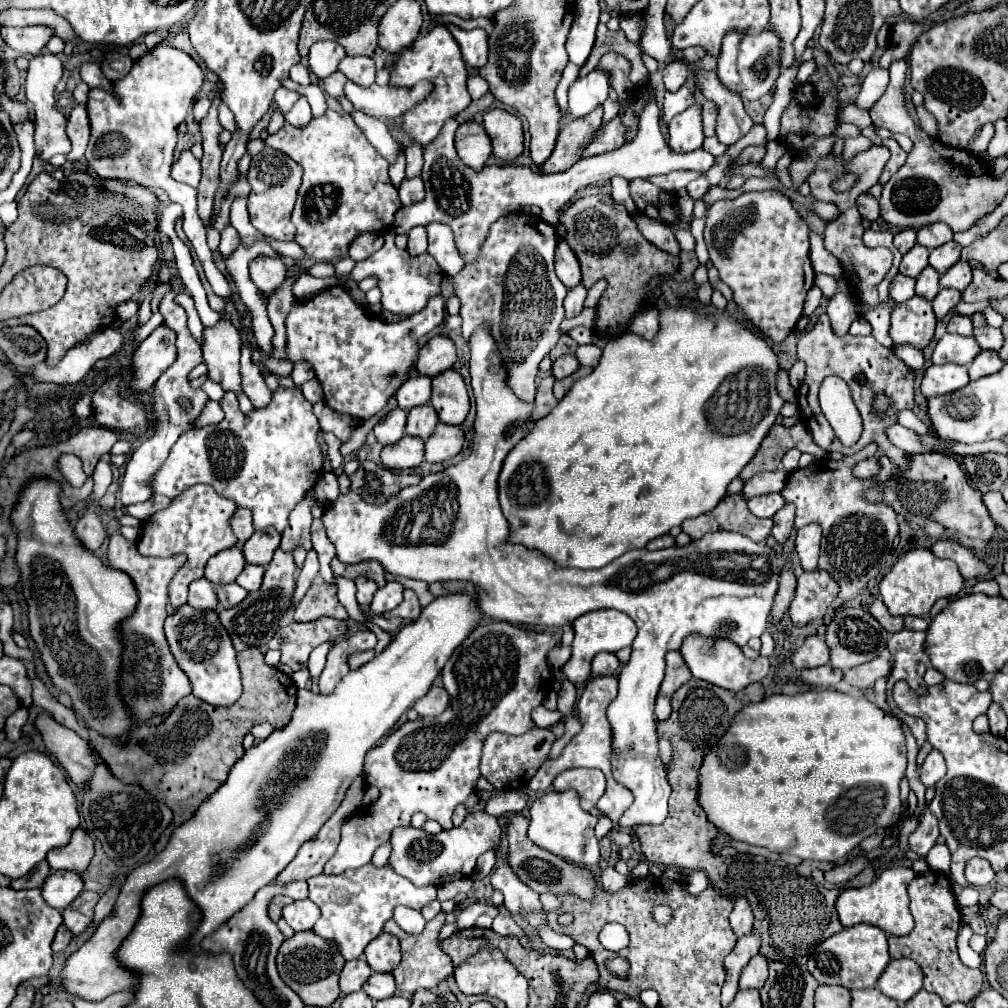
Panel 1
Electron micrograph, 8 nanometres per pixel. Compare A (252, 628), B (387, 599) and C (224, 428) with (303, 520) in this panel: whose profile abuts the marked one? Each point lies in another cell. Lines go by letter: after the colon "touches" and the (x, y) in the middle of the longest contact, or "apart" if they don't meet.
A: touches (284, 551)
B: apart
C: touches (291, 511)

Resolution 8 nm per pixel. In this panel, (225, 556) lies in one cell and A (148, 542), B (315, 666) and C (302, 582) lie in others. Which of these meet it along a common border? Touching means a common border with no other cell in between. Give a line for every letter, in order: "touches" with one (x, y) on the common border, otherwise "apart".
A: touches (214, 555)
B: apart
C: apart

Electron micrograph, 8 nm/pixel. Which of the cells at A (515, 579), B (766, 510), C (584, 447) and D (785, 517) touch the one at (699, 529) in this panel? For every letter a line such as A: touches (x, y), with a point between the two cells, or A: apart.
A: touches (732, 531)
B: touches (753, 514)
C: touches (702, 513)
D: touches (771, 528)

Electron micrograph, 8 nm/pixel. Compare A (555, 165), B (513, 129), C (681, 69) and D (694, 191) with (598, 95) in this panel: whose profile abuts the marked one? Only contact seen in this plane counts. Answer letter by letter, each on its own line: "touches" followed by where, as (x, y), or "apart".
A: touches (585, 115)
B: apart
C: apart
D: apart

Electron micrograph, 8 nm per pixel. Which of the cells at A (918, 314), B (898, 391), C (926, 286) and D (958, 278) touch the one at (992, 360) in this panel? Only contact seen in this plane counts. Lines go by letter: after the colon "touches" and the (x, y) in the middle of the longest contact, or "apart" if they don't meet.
A: apart
B: apart
C: apart
D: apart

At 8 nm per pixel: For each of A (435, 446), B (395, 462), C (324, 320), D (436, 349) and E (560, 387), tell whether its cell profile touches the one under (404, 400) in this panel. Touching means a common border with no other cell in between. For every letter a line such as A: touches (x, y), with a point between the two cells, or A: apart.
A: apart
B: apart
C: touches (401, 385)
D: touches (423, 374)
E: apart

